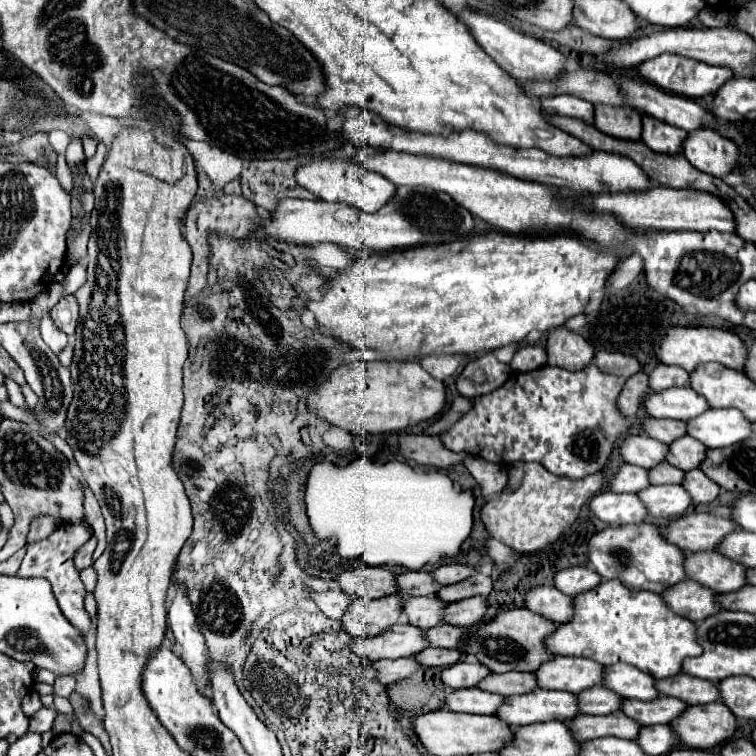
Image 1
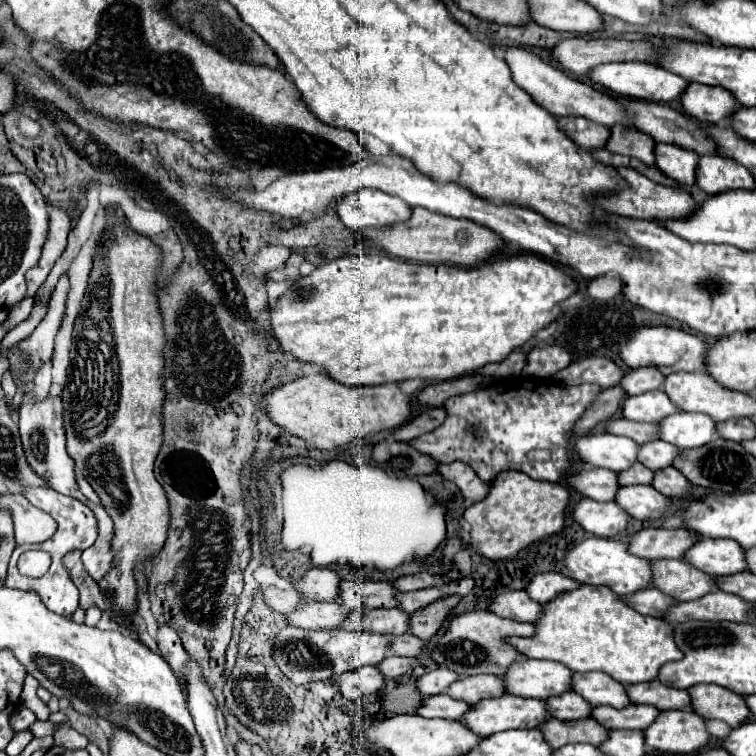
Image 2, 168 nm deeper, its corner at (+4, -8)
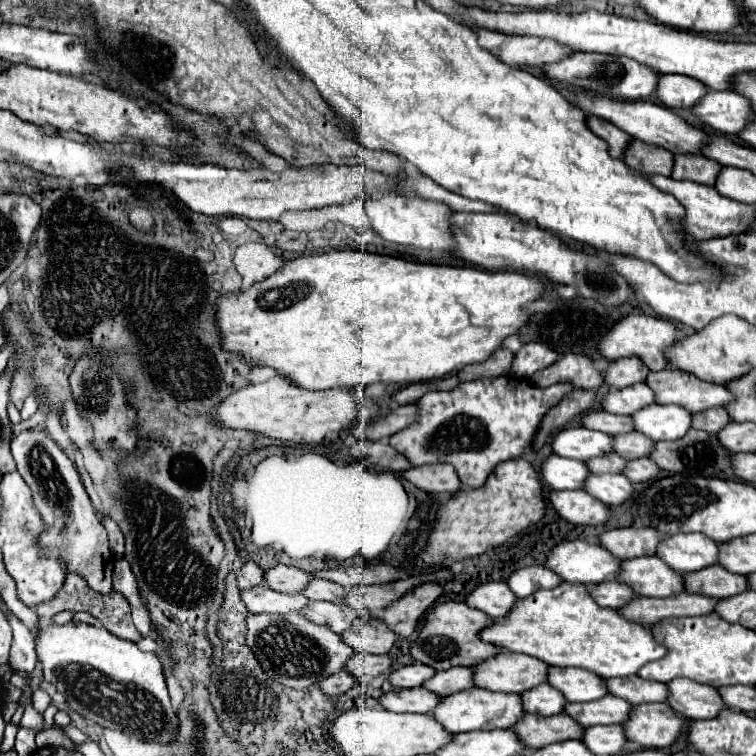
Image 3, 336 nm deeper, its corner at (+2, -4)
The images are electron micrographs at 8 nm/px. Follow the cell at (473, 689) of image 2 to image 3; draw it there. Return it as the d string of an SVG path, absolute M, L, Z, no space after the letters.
M450 668L446 672L436 672L422 686L426 686L430 692L436 692L438 696L448 696L448 694L474 686L472 670L470 668Z

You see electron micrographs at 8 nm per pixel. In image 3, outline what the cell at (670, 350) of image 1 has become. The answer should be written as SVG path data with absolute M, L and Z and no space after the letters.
M630 314L626 318L618 320L618 324L614 324L614 328L610 328L610 332L606 332L606 336L602 336L602 340L598 340L598 352L608 360L636 356L650 370L662 370L662 368L670 368L664 358L664 350L678 338L680 338L680 334L678 334L678 330L674 330L674 326L670 322L652 318L652 316L644 316L644 314Z

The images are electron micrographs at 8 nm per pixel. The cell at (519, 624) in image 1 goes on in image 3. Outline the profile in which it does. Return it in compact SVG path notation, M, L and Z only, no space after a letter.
M464 602L438 604L428 612L418 632L418 638L410 644L410 654L416 662L432 666L434 670L448 670L452 666L474 666L500 652L500 648L486 644L478 636L478 632L488 624L490 624L490 616L466 606Z

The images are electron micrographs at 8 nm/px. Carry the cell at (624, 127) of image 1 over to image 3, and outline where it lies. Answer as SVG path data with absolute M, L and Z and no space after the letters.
M634 140L634 144L626 148L624 162L644 176L654 176L654 174L670 176L674 168L674 154L664 148L650 146L642 140Z

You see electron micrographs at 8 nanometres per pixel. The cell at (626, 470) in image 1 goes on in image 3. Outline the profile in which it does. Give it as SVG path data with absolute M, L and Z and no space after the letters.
M550 454L540 466L540 476L552 490L580 490L590 472L578 460Z

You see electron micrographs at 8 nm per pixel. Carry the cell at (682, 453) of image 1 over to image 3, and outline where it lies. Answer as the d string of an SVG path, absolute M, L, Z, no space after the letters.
M628 432L614 436L614 452L620 456L626 456L626 460L648 456L654 448L654 442L640 432Z

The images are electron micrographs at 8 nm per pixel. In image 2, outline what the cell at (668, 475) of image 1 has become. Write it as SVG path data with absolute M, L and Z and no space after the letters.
M636 462L632 468L624 470L618 474L620 478L620 484L628 484L628 486L634 486L634 484L652 484L652 476L654 472L650 468L644 468L644 464Z

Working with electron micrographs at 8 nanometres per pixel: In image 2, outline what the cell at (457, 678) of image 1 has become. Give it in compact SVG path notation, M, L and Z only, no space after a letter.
M436 668L428 674L424 674L422 678L418 678L416 686L424 696L434 696L434 694L444 694L446 688L456 682L460 676L456 676L456 672L448 670L448 668Z

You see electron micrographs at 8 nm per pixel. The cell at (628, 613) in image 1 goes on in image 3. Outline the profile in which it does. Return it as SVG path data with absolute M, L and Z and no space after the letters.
M570 582L518 598L506 618L486 626L480 638L498 648L534 656L550 666L578 666L602 678L632 676L642 664L660 660L666 654L666 648L654 642L646 626L626 620L616 610L594 604L584 584Z

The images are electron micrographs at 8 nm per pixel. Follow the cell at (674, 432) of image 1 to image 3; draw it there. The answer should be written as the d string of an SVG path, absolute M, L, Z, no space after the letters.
M594 410L590 412L590 416L582 416L582 426L590 430L606 432L610 436L634 430L630 416L618 416L618 414L610 414L604 410Z

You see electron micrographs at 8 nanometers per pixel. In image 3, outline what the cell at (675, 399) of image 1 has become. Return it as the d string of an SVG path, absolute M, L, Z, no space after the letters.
M646 382L632 384L630 388L610 388L602 398L602 410L610 414L630 416L630 412L636 412L648 404L654 404L654 392Z

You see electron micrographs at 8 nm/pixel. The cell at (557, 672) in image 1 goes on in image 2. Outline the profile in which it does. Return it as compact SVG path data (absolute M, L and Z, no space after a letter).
M520 660L510 666L504 682L506 692L522 698L548 700L572 690L572 670L550 660Z

